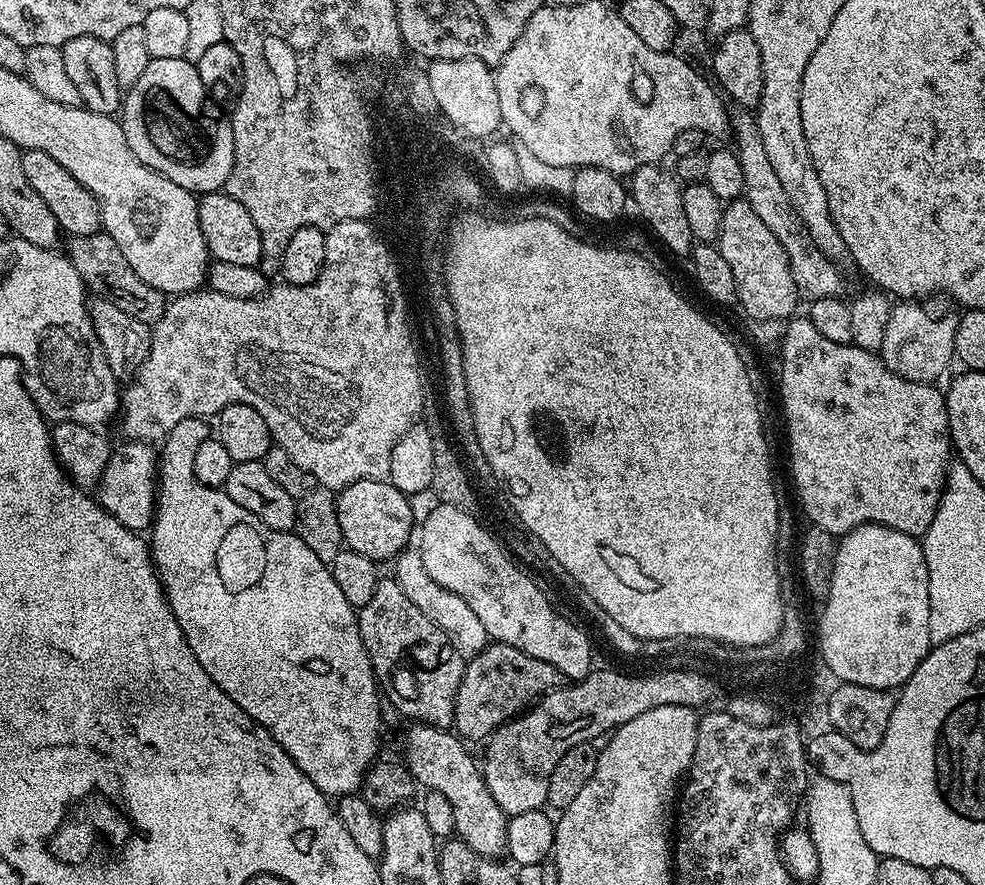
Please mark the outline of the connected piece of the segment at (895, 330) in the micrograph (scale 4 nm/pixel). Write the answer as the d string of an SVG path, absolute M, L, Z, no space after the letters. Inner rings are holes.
M906 300L892 305L892 313L886 322L886 334L882 338L882 346L878 353L882 363L894 374L906 378L910 382L919 384L932 384L948 368L948 363L953 363L956 351L954 350L954 334L956 333L956 320L944 316L944 312L936 302L917 302Z

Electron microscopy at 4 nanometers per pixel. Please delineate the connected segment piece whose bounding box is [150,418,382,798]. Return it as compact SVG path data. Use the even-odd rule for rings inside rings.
M186 418L186 422L178 422L174 430L164 437L162 451L158 456L158 495L156 498L156 514L154 523L150 529L150 547L152 558L156 561L156 573L160 576L160 584L164 588L164 596L168 599L170 610L174 618L178 618L178 626L182 626L182 634L188 639L190 650L194 650L194 658L214 678L217 686L227 694L246 715L251 716L267 728L269 734L294 758L296 765L322 790L329 798L351 796L359 793L360 785L364 782L364 776L368 773L368 765L377 759L376 751L380 748L380 700L382 704L382 689L376 679L376 671L372 669L372 659L368 656L366 646L362 642L360 633L360 621L357 609L346 602L342 595L342 589L338 582L334 582L334 574L331 567L320 561L318 554L302 542L302 538L292 532L279 532L270 530L250 510L242 510L234 498L225 494L223 488L211 488L198 478L194 478L194 453L198 446L202 446L204 440L209 439L210 432L205 421L201 418Z

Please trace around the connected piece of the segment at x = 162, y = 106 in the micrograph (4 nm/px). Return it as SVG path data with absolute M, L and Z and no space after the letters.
M178 58L149 59L146 71L134 86L127 89L122 100L122 123L126 142L130 142L130 150L150 170L170 178L170 182L178 182L186 191L193 194L219 192L225 187L230 178L230 170L234 166L234 134L232 125L227 119L215 120L204 113L206 97L202 78L198 78L195 63Z

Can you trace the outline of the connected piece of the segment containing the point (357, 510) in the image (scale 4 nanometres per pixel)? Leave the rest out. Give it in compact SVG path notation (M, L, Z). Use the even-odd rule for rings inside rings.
M387 479L359 480L339 489L336 498L338 526L342 526L344 543L358 554L377 562L391 561L409 547L408 539L413 539L413 501L399 492Z

